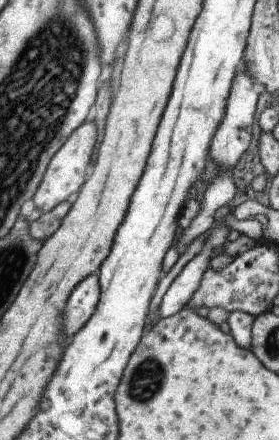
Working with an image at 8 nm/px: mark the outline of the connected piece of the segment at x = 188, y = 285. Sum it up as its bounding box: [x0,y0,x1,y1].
[159,225,230,318]

